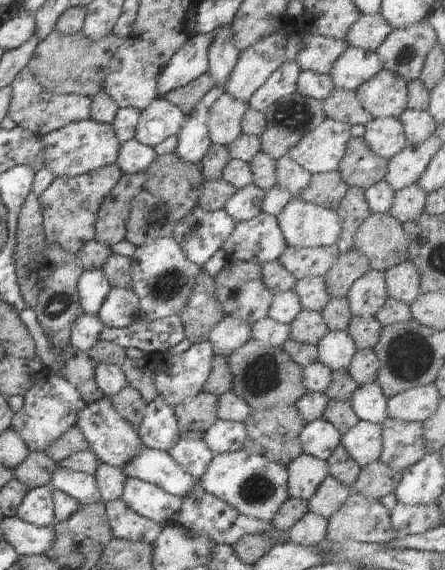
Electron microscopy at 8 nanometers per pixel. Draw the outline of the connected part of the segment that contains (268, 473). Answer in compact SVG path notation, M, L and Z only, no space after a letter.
M243 448L234 453L214 456L201 479L201 487L246 517L271 523L280 506L289 498L288 478L288 470L282 464L271 462L261 455L248 454Z

